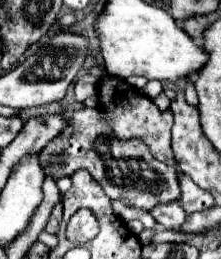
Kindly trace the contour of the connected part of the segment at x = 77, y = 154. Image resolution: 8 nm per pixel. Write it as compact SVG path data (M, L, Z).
M83 108L77 112L63 114L71 120L71 124L67 126L67 130L63 130L63 134L53 138L53 142L49 142L39 154L47 176L59 180L63 176L71 176L79 168L85 168L99 182L99 186L111 200L121 200L145 212L159 204L179 200L181 192L177 172L171 166L151 158L151 152L147 144L143 144L143 140L115 138L111 126L97 108Z

